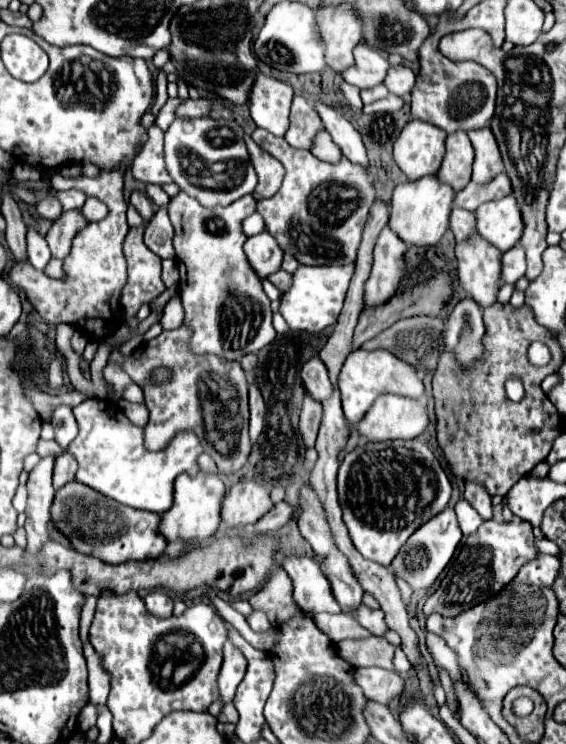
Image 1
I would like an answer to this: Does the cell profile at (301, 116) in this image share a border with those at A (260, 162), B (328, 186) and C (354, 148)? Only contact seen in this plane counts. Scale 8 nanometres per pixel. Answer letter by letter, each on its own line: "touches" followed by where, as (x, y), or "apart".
A: apart
B: touches (294, 146)
C: touches (319, 115)

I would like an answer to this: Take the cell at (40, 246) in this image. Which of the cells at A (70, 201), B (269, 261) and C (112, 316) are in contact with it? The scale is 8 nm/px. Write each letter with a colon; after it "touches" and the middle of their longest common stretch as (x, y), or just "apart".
A: apart
B: apart
C: touches (33, 266)

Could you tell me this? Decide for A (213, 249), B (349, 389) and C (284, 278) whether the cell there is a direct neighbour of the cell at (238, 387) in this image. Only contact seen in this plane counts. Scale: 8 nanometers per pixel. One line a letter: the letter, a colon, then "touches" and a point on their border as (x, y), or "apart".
A: touches (206, 353)
B: apart
C: apart

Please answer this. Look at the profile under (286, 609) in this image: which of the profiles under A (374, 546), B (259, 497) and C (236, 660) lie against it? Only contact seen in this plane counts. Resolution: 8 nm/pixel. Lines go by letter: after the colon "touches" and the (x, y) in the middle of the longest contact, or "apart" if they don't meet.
A: apart
B: apart
C: apart

